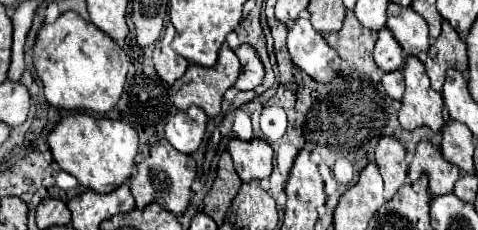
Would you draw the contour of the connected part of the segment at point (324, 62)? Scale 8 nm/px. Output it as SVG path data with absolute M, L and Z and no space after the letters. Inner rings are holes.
M308 19L288 25L288 51L294 65L320 85L332 83L342 71L340 55L324 41Z

